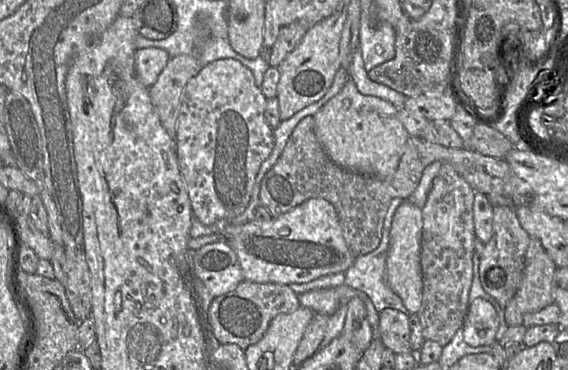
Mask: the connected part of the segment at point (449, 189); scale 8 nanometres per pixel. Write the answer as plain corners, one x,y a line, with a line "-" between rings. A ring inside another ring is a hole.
442,163
421,208
423,229
420,264
423,293
417,316
421,322
424,340
435,341
442,347
451,341
458,329
462,328
469,306
476,239
474,195
475,191
452,165

